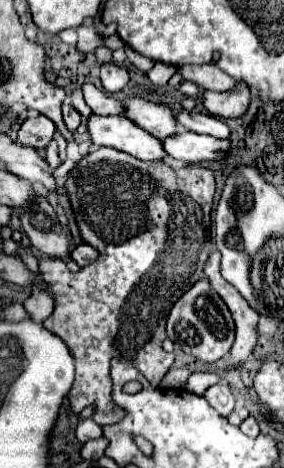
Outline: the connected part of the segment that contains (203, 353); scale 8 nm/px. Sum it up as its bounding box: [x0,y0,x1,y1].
[167,278,235,362]

